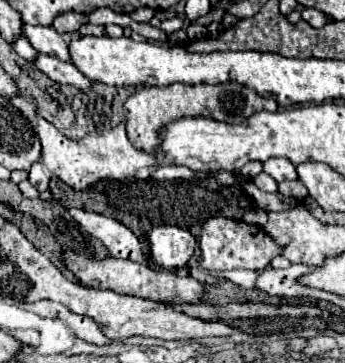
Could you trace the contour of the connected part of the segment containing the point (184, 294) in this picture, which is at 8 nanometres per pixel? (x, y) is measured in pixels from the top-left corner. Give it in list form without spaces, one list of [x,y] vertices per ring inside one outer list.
[[[64,253],[66,267],[80,279],[82,285],[94,287],[94,289],[110,289],[120,295],[134,295],[142,299],[152,299],[152,301],[162,301],[170,305],[182,305],[182,303],[200,303],[204,285],[192,277],[178,277],[172,271],[164,269],[154,269],[150,265],[140,265],[134,261],[124,261],[116,257],[108,257],[102,261],[92,261],[86,259],[80,253]]]

